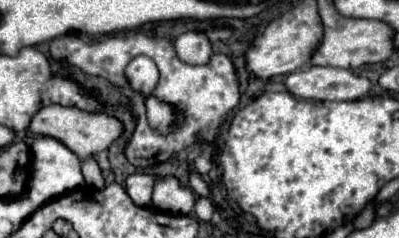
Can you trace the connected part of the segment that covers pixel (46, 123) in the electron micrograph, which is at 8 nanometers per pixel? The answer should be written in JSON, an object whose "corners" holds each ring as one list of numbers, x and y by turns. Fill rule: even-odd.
{"corners":[[44,106,32,120,28,130,36,136,54,136,56,140,62,140,80,160,86,160,88,156,94,156,102,150,106,150,114,140,118,140,124,132,124,124,116,116,108,116,104,112,90,114,82,112,78,108,66,108,66,106]]}

